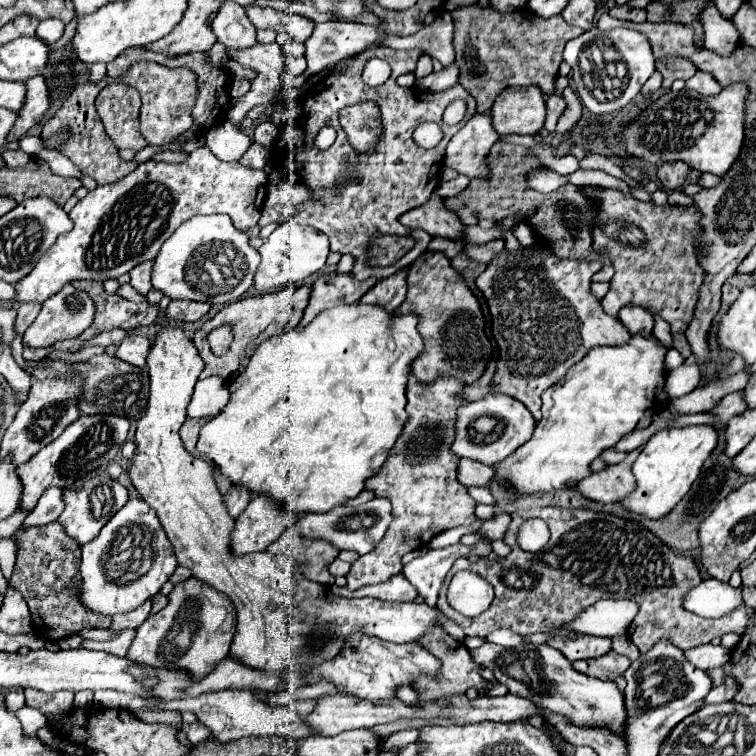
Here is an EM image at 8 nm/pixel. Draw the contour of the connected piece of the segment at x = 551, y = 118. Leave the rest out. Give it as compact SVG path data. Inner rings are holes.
M550 94L550 96L546 96L546 110L548 110L548 116L546 116L546 124L544 124L544 128L548 130L548 132L554 132L554 128L556 128L556 122L558 122L558 118L560 118L560 112L564 110L564 100L560 98L560 96L556 96L556 94Z

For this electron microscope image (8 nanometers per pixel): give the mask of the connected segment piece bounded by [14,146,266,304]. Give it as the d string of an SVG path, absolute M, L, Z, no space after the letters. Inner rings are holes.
M206 146L193 151L182 164L166 164L156 160L142 162L136 166L134 172L130 172L122 180L106 186L96 186L96 190L90 190L82 200L78 200L78 204L70 210L70 220L74 222L74 228L58 236L56 244L40 258L34 270L24 280L14 284L16 300L18 304L44 302L46 298L56 294L64 284L70 284L74 280L118 278L130 272L134 266L146 260L154 260L162 244L174 234L174 230L196 214L228 214L236 224L236 228L248 230L258 224L264 198L266 198L266 174L262 170L246 168L240 162L222 162ZM138 218L140 228L128 228L128 224L136 222Z

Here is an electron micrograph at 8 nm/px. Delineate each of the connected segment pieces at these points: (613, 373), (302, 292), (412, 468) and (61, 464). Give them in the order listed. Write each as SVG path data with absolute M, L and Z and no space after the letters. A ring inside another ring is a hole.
M632 336L632 340L626 344L626 346L596 346L592 348L578 364L574 364L566 376L556 382L552 388L548 388L544 394L542 394L542 420L536 422L536 428L534 428L534 436L522 444L512 456L504 458L500 464L494 466L496 470L496 482L500 482L500 486L508 492L516 492L518 496L532 496L532 494L548 494L548 492L554 492L554 490L570 490L572 486L578 484L578 480L582 480L584 476L588 476L592 470L590 470L590 464L608 448L612 448L622 436L626 436L628 432L632 432L638 424L638 420L642 420L646 414L654 414L656 412L656 406L658 406L658 388L661 388L661 409L668 405L669 400L663 392L663 387L665 384L665 369L664 369L664 354L666 354L666 346L658 344L656 338L642 338L642 336Z
M298 286L298 288L284 288L278 292L270 292L270 294L262 294L262 296L252 296L252 298L240 298L228 306L224 306L214 318L210 318L194 336L194 346L198 348L202 360L206 362L204 372L200 374L200 378L208 378L208 376L220 376L224 380L234 378L236 374L240 374L252 352L258 348L260 342L264 342L266 338L274 336L274 334L282 334L288 328L296 328L302 320L302 312L308 306L308 296L310 296L312 286ZM230 322L234 328L234 340L230 344L230 350L224 356L214 356L208 350L208 342L206 342L206 334L214 328L218 328L220 324Z
M410 376L406 390L408 424L404 424L404 432L392 446L384 468L364 482L366 490L392 500L394 522L376 550L360 556L352 564L346 576L348 588L356 590L368 584L386 582L394 574L402 572L400 560L404 554L428 546L436 534L448 528L470 526L478 520L474 514L478 502L468 494L466 486L458 482L460 456L456 456L450 448L456 432L456 412L460 406L468 404L468 400L460 396L462 390L462 380L440 378L432 384L420 384L414 376Z
M112 414L80 416L56 440L52 440L46 448L42 448L34 458L18 466L18 476L22 478L22 484L24 484L22 510L32 510L46 488L52 488L52 486L68 488L76 480L90 474L92 470L114 462L116 454L126 442L128 430L130 430L130 420L122 416L112 416Z

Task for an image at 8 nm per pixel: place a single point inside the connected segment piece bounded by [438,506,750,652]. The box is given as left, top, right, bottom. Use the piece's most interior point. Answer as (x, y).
(591, 555)

